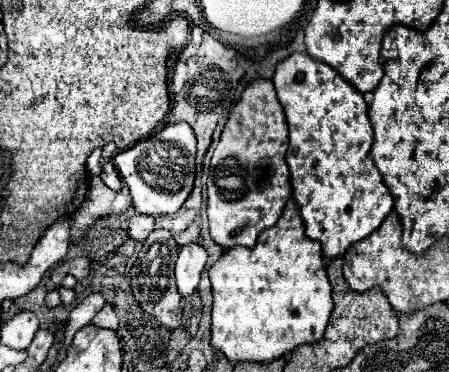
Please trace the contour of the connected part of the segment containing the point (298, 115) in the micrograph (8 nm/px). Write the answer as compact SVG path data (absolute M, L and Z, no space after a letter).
M292 52L288 58L276 64L274 86L290 126L290 146L286 152L286 162L290 166L290 182L294 198L300 206L300 214L304 218L306 234L308 238L322 244L322 252L326 258L338 258L354 242L372 234L394 206L394 200L386 184L382 182L382 174L376 170L368 154L374 138L368 120L368 104L364 96L336 70L332 70L324 62L314 60L306 52Z

